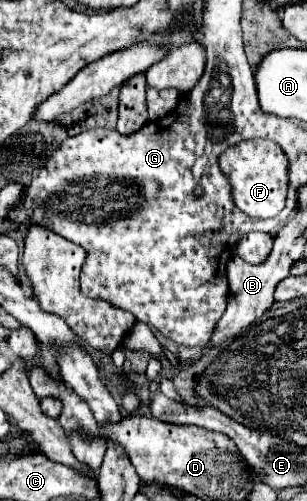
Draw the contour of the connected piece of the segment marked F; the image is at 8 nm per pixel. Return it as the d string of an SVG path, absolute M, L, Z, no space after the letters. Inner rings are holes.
M269 139L241 141L229 147L219 157L219 167L225 173L225 177L229 177L231 181L235 205L249 217L257 217L257 219L269 219L283 211L287 199L287 183L289 183L287 165L289 159L285 151L281 151L281 147L277 147L277 143Z

